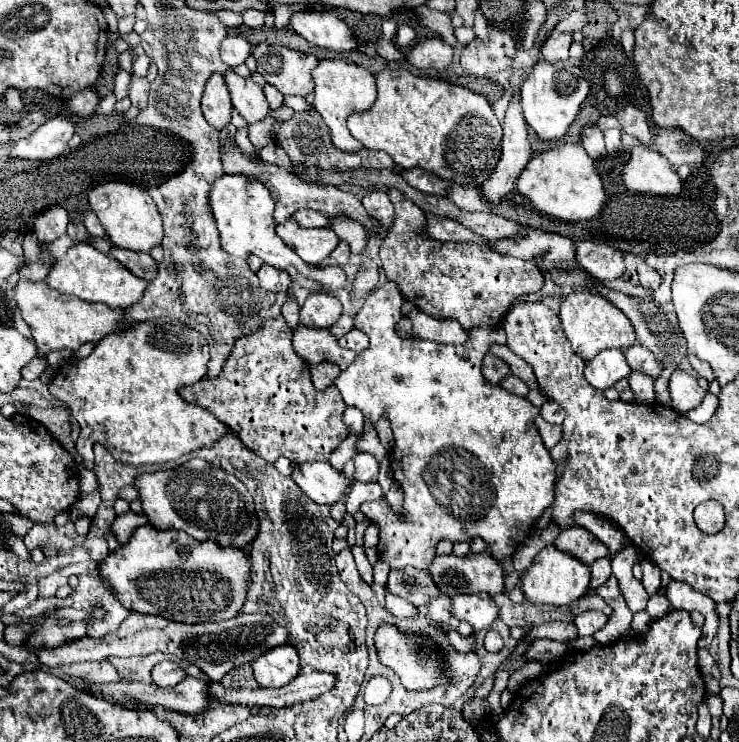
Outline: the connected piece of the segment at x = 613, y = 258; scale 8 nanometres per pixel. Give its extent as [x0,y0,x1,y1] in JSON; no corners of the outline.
[574,240,624,280]

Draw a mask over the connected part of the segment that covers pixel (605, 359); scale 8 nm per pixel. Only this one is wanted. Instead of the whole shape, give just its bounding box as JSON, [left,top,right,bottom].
[586,348,630,390]

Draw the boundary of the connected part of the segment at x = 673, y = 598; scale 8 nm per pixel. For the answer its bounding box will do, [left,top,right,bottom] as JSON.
[666,580,718,648]

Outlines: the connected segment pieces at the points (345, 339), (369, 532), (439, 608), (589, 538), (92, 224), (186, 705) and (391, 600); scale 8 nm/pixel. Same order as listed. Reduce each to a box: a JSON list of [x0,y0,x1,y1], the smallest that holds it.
[[338,328,370,354],[364,520,378,548],[426,596,458,630],[554,526,606,566],[82,212,106,236],[86,678,212,714],[385,589,418,618]]

